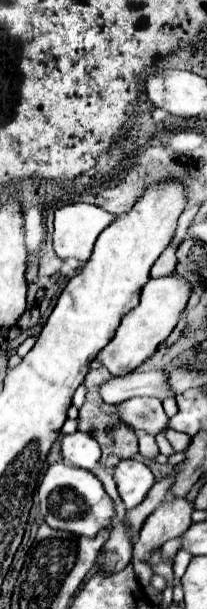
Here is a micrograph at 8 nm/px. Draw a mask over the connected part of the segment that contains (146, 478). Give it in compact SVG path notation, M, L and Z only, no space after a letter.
M120 460L120 464L114 466L112 474L118 486L118 494L128 510L138 506L148 494L148 488L154 484L154 474L150 468L136 460Z

